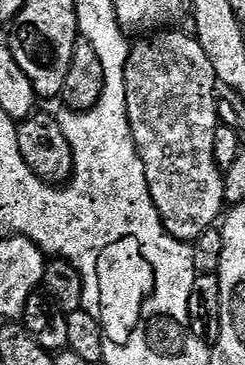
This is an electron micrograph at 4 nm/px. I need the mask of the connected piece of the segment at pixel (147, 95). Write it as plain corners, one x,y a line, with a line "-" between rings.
161,29
156,33
146,34
144,37
138,38
141,39
138,43
134,42
130,46
129,56
127,57
127,69
125,70
125,80
127,81
127,113
129,114
129,124
131,125
131,133
137,146
137,152
145,166
147,189
151,193
151,201
155,201
155,209
159,209
159,217
163,221
167,233
171,233
171,237
175,237
179,241
192,244
193,240
198,239
207,228
214,226
222,218
223,212
227,207
224,193
225,177
223,168
217,163
215,157
215,131
219,124
217,113
219,95
218,92
215,93
213,90
219,87
219,80
215,69
211,69
211,61
207,57
207,53
203,53
203,45
199,45
197,38
192,34
184,35
181,31
173,30
177,29

